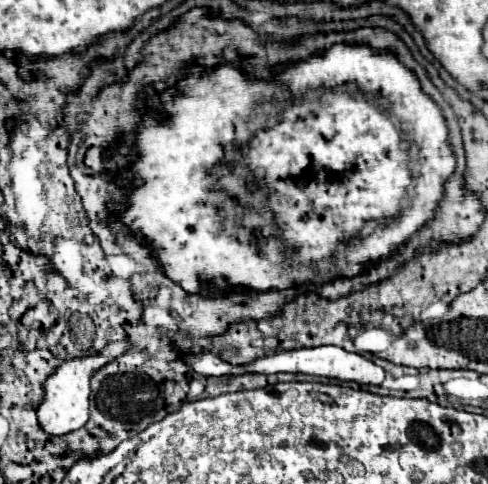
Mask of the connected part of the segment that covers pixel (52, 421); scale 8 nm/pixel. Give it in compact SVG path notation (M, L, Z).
M114 341L114 343L108 343L102 351L94 353L94 355L68 359L58 369L54 369L50 373L50 377L44 381L44 395L36 407L36 417L38 417L40 429L48 435L66 435L70 431L84 427L88 421L88 407L90 407L88 397L91 392L92 375L128 351L130 351L130 341Z

